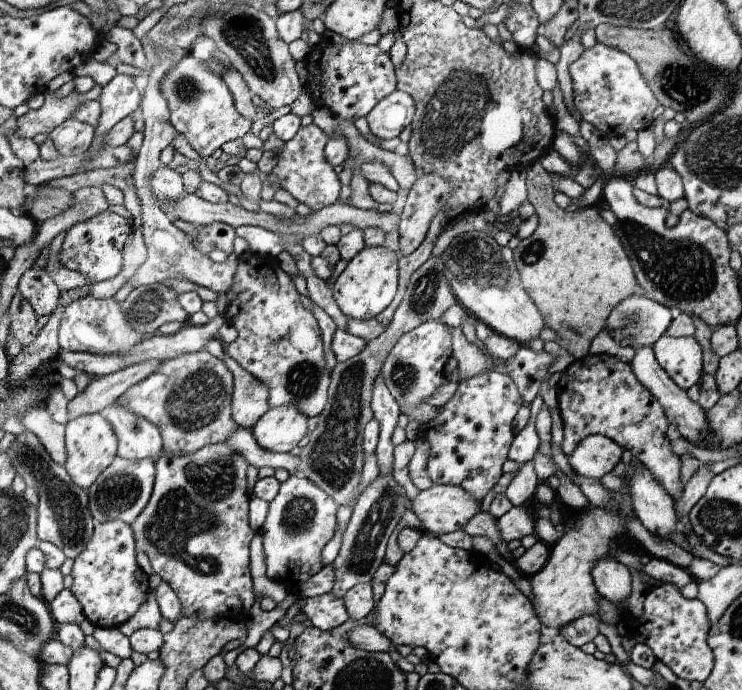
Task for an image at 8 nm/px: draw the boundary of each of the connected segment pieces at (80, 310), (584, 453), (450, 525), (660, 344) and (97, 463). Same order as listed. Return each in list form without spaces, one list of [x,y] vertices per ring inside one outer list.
[[[88,294],[74,300],[62,312],[62,320],[58,329],[60,351],[80,351],[92,354],[126,354],[136,344],[147,339],[146,334],[136,332],[122,312],[122,303],[114,296],[110,298],[94,298]]]
[[[591,434],[567,458],[571,469],[584,478],[600,479],[621,461],[622,448],[611,438]]]
[[[454,484],[434,485],[423,490],[412,504],[412,511],[424,525],[424,530],[439,537],[462,530],[482,511],[482,500],[476,500],[462,486]]]
[[[662,335],[652,346],[652,352],[664,372],[687,391],[699,384],[702,370],[702,346],[695,337],[670,337]]]
[[[100,413],[82,415],[75,419],[69,419],[65,424],[65,447],[67,459],[65,469],[70,478],[83,489],[90,488],[94,480],[98,478],[116,459],[118,450],[117,433],[113,425]]]

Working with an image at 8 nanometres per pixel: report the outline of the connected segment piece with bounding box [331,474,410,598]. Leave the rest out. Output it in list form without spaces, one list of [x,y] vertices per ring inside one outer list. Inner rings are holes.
[[[378,474],[376,480],[362,492],[353,507],[340,551],[333,561],[336,574],[334,588],[331,590],[333,596],[343,598],[355,584],[372,581],[374,572],[384,563],[388,539],[408,509],[408,504],[410,499],[406,496],[406,490],[396,482],[394,474]]]

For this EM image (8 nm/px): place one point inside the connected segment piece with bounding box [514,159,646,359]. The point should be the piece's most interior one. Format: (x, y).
(574, 265)

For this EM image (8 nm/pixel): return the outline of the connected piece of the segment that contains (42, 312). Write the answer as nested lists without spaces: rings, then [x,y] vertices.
[[[29,268],[18,281],[18,291],[36,312],[38,318],[51,315],[58,306],[61,290],[46,272]]]

